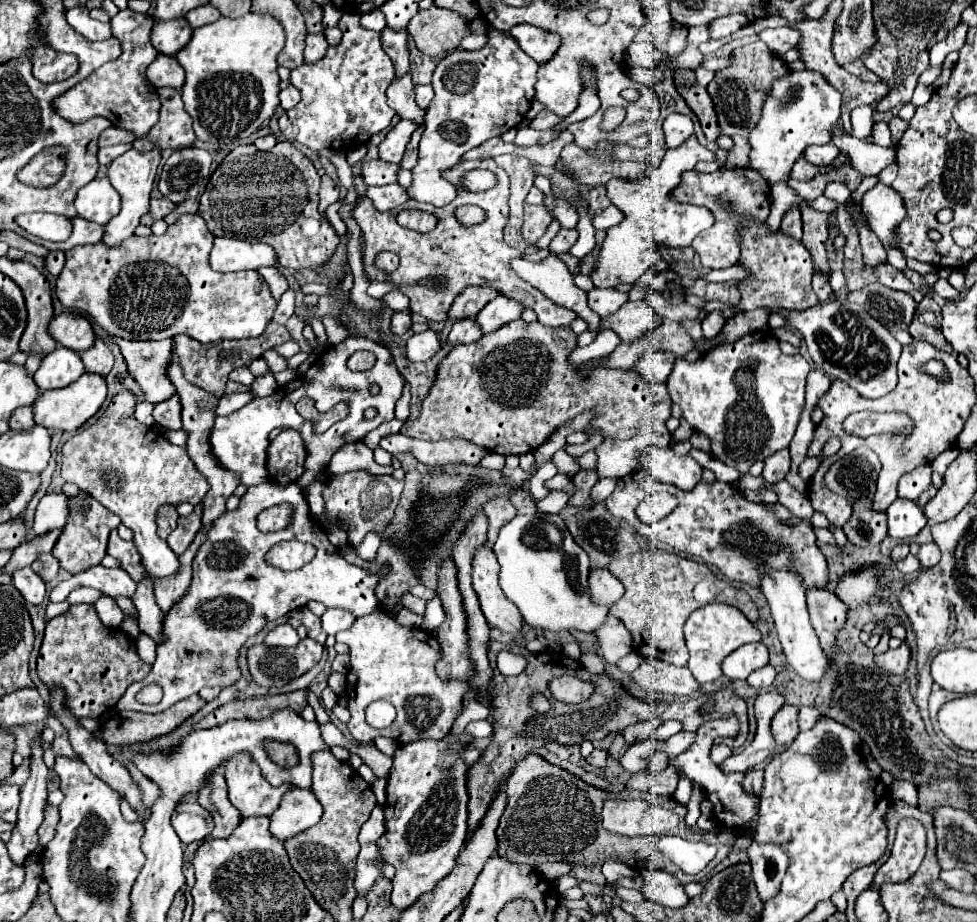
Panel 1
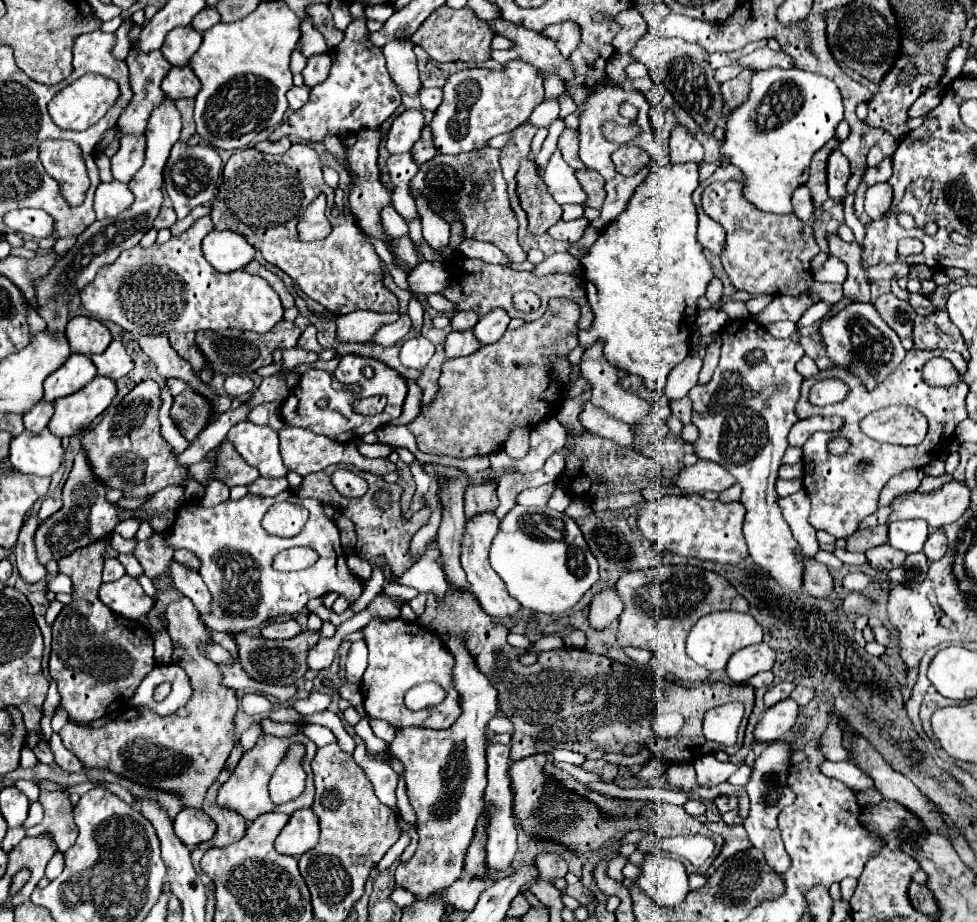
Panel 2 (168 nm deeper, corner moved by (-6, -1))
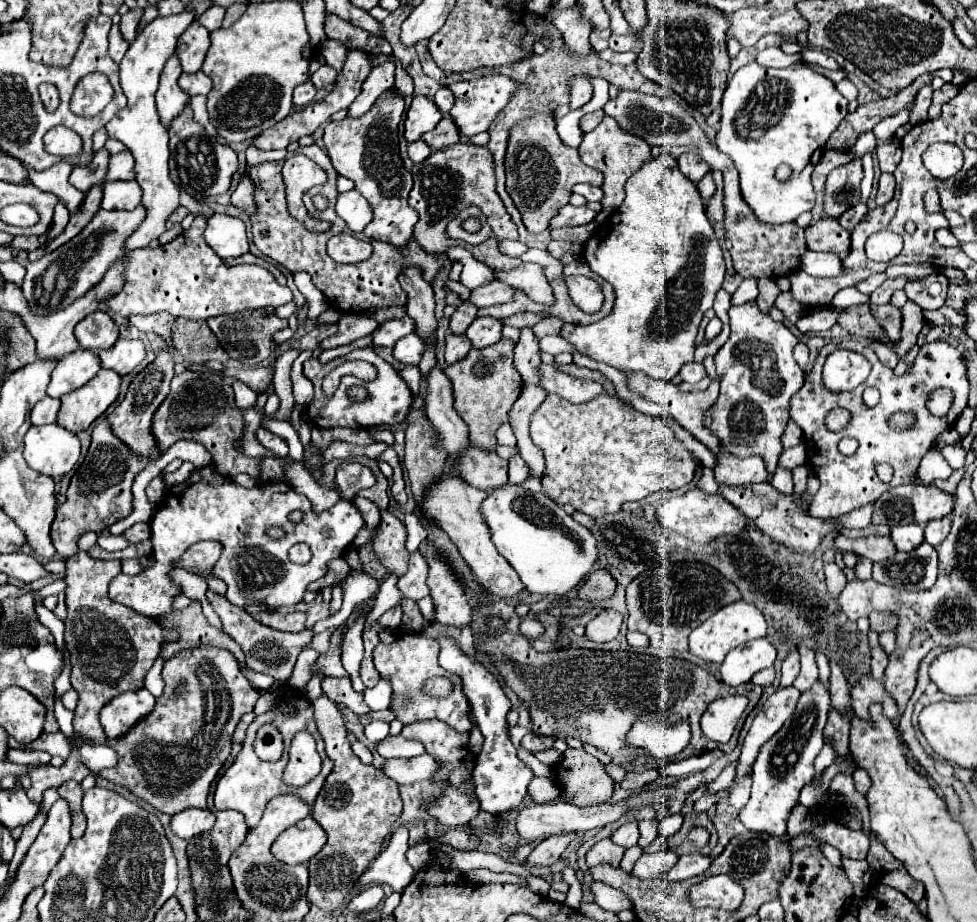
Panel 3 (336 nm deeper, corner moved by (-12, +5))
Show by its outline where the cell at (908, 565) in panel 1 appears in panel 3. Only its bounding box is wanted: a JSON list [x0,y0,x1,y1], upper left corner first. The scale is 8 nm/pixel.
[872,542,938,590]

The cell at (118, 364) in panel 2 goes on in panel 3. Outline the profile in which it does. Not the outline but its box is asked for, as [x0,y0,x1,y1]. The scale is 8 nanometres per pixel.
[98,338,146,376]

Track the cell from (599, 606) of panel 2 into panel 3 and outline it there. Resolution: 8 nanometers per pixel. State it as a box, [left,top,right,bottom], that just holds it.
[586,610,622,642]

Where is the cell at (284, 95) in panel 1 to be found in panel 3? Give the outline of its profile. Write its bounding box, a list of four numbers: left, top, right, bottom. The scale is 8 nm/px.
[294,82,316,108]

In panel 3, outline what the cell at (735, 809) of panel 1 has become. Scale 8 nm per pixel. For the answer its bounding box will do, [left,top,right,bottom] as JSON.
[700,694,746,743]

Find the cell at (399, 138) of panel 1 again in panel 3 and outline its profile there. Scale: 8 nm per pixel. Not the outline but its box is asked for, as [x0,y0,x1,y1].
[406,96,442,142]

